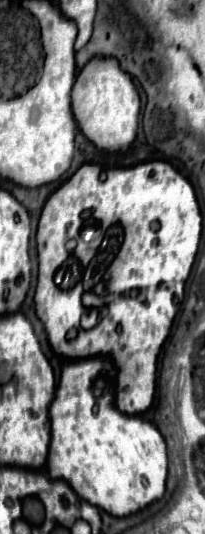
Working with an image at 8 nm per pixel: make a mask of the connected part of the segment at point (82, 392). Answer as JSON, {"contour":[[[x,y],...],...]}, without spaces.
{"contour":[[[94,357],[82,361],[70,361],[64,365],[56,397],[50,405],[50,451],[46,473],[50,479],[66,481],[84,501],[98,505],[114,517],[126,517],[146,509],[150,503],[160,499],[166,491],[166,443],[154,423],[138,417],[124,415],[114,405],[114,379],[116,369],[110,359]]]}

